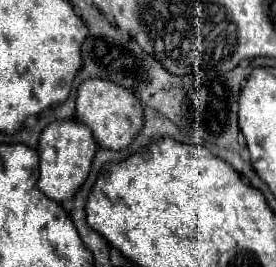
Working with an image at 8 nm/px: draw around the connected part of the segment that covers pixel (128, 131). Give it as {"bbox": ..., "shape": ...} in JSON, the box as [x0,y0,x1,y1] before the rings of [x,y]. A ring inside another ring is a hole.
{"bbox":[77,78,145,150],"shape":[[[101,78],[85,80],[79,86],[77,120],[93,130],[93,136],[101,148],[109,148],[109,150],[127,148],[145,124],[141,100],[133,92],[129,92],[127,88],[123,88],[115,82],[109,82],[109,80],[101,80]]]}

